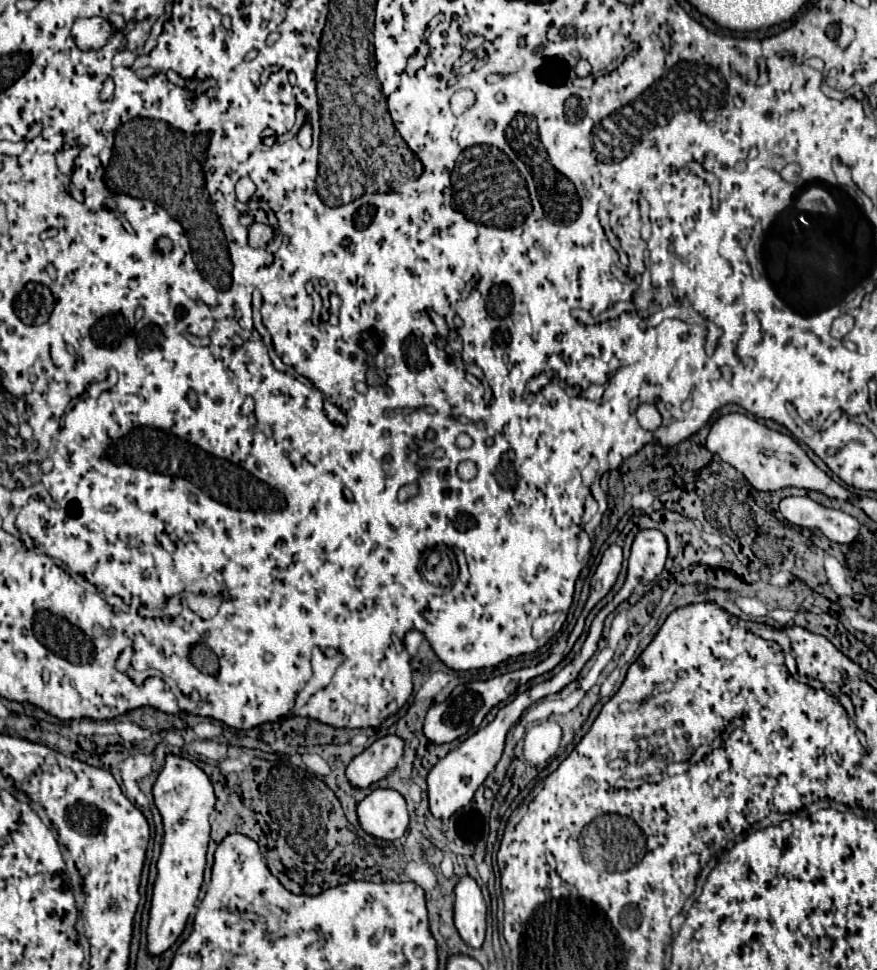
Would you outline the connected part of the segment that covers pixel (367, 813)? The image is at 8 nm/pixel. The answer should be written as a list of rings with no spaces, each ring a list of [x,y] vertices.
[[[377,788],[357,806],[361,828],[381,840],[397,840],[407,832],[409,814],[405,798],[395,790]]]

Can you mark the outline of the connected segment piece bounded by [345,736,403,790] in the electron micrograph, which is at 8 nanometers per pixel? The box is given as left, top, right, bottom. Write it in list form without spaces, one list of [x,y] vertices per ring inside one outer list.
[[[385,736],[373,742],[365,752],[355,756],[347,766],[347,780],[355,788],[369,788],[385,778],[403,756],[403,740],[397,736]]]

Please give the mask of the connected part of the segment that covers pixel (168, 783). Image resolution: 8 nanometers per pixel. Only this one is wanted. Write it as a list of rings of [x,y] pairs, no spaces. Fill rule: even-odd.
[[[167,756],[165,766],[153,786],[155,806],[159,808],[165,824],[165,838],[157,862],[157,880],[153,888],[153,902],[149,912],[147,948],[151,954],[165,952],[183,932],[185,922],[195,908],[205,870],[205,856],[209,844],[209,816],[215,806],[213,786],[207,774],[191,760]]]

